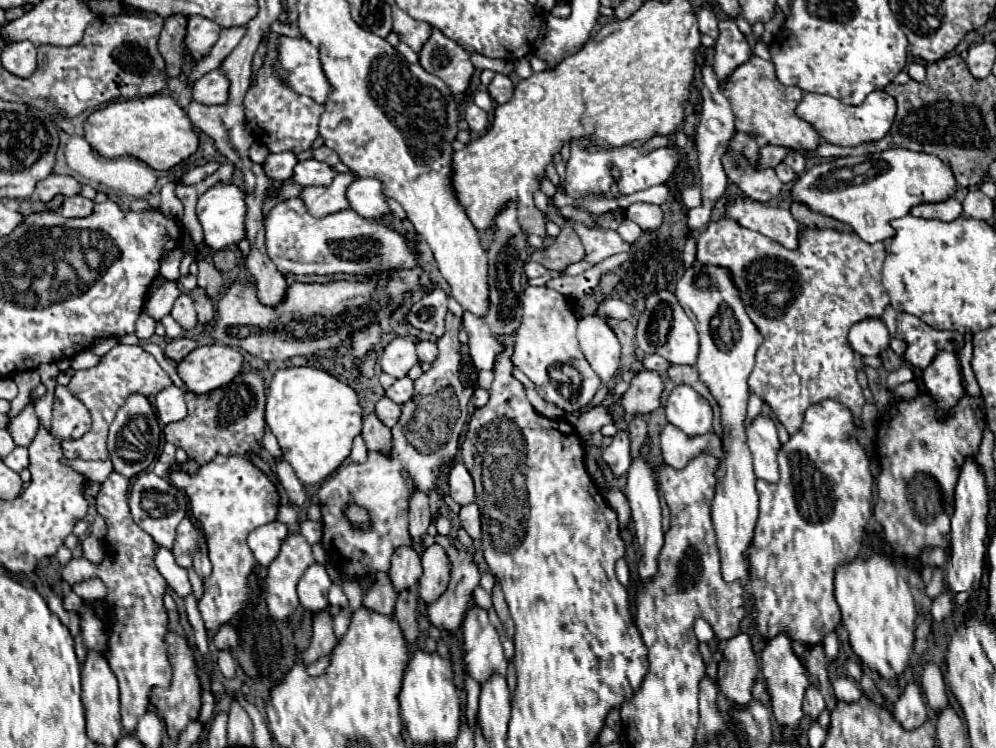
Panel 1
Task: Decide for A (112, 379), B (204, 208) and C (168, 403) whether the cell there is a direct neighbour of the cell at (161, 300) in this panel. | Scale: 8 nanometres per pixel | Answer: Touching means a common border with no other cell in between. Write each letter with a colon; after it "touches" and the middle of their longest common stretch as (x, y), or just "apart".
A: apart
B: apart
C: apart

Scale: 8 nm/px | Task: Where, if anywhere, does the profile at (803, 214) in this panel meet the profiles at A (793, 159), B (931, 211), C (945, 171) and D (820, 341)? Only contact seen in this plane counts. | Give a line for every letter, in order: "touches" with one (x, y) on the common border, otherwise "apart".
A: apart
B: apart
C: touches (820, 212)
D: touches (825, 228)

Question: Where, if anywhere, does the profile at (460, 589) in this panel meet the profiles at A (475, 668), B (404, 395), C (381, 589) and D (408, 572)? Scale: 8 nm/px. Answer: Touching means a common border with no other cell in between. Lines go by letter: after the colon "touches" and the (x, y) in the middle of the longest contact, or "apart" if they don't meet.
A: touches (464, 616)
B: apart
C: apart
D: apart

